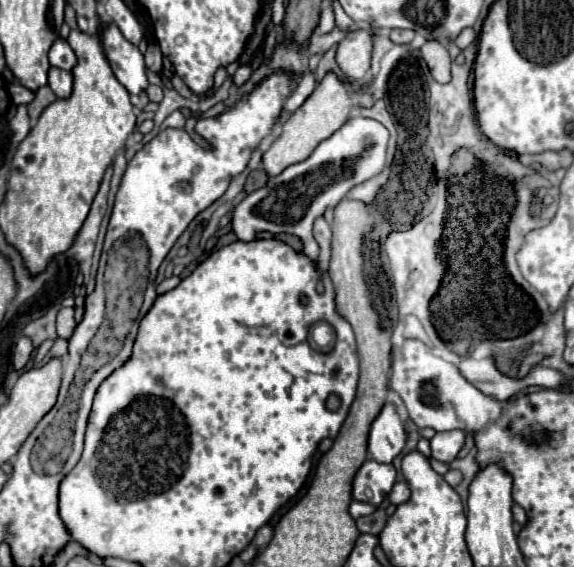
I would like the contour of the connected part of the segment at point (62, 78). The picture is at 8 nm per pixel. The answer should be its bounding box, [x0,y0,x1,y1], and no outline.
[48,67,74,99]

